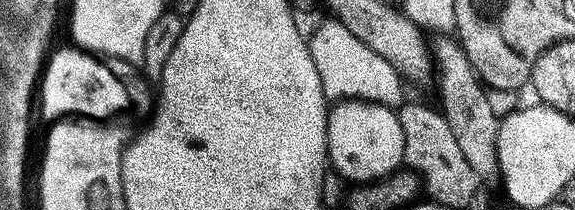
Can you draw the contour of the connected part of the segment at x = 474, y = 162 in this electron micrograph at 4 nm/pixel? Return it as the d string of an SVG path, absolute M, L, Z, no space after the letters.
M439 36L433 42L433 66L439 70L439 98L443 101L441 105L441 113L447 117L449 128L453 128L453 136L457 136L457 144L461 144L461 152L463 160L469 164L469 168L473 168L473 172L477 172L480 180L493 180L499 178L499 153L497 152L497 140L499 139L499 123L501 119L492 113L492 107L489 105L488 91L479 76L473 68L469 56L463 51L462 45L454 37Z

